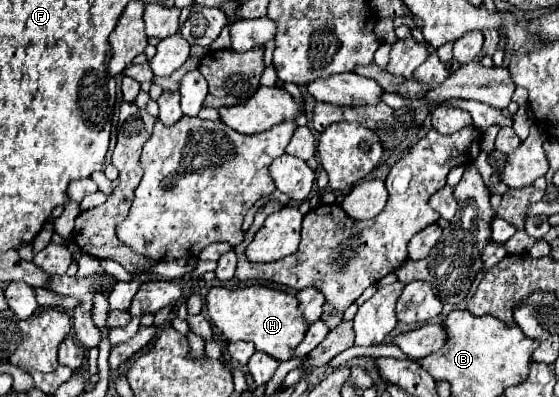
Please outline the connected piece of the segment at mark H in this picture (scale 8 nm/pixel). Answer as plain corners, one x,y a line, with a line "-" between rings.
249,285
241,289
213,287
207,293
207,315
227,341
253,341
257,351
267,353
277,361
289,361
293,357
295,347
301,343
309,327
305,325
295,295
265,285

